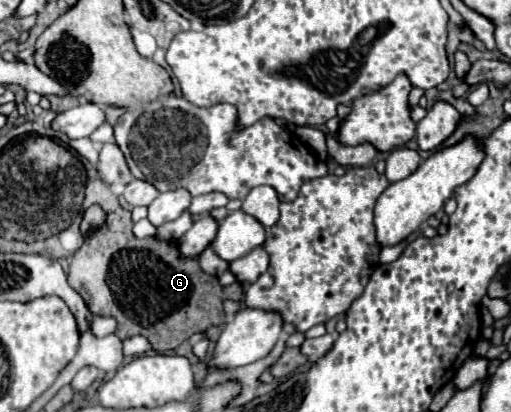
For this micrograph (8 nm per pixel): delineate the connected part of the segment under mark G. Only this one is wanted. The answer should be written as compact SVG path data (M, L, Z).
M115 210L107 214L105 224L99 228L91 230L85 236L83 246L73 254L73 262L69 268L69 286L77 292L83 294L89 310L99 316L113 316L117 318L117 336L121 340L141 334L145 336L157 352L173 350L179 344L185 342L185 332L187 338L199 332L207 332L211 326L221 326L225 322L225 312L223 312L223 302L225 300L241 300L243 298L243 286L239 282L231 286L219 284L215 276L207 274L207 300L205 300L205 272L199 268L197 258L183 258L179 256L177 248L173 242L161 242L157 238L135 238L133 232L133 222L131 222L131 212L129 210Z

